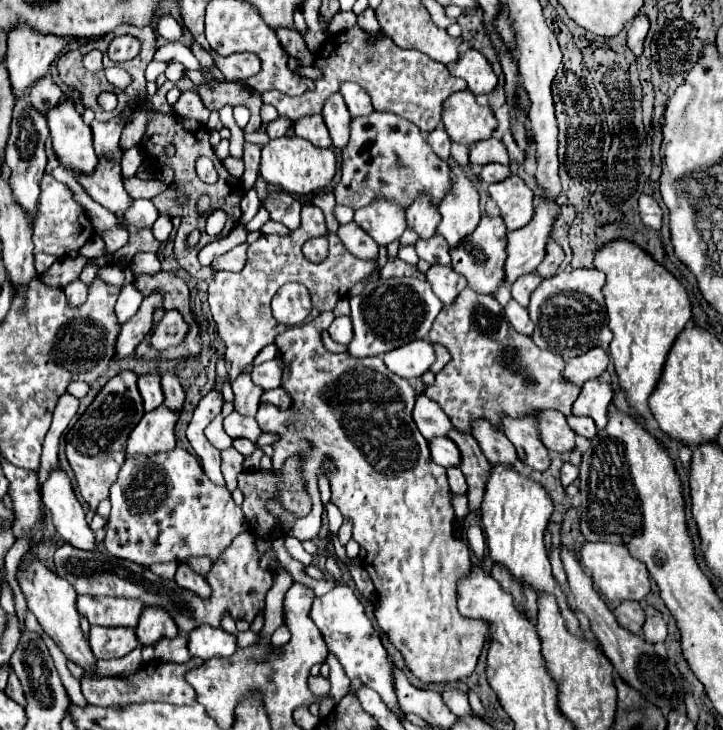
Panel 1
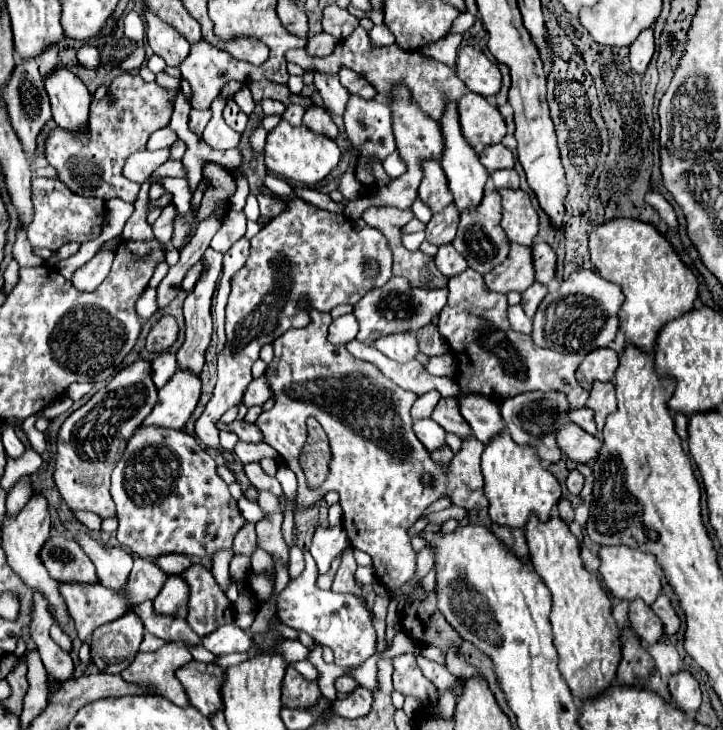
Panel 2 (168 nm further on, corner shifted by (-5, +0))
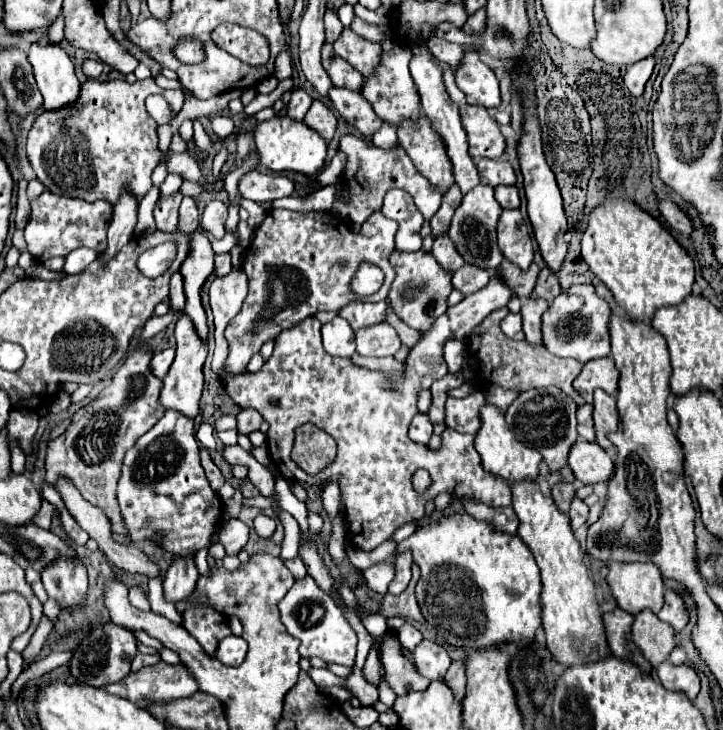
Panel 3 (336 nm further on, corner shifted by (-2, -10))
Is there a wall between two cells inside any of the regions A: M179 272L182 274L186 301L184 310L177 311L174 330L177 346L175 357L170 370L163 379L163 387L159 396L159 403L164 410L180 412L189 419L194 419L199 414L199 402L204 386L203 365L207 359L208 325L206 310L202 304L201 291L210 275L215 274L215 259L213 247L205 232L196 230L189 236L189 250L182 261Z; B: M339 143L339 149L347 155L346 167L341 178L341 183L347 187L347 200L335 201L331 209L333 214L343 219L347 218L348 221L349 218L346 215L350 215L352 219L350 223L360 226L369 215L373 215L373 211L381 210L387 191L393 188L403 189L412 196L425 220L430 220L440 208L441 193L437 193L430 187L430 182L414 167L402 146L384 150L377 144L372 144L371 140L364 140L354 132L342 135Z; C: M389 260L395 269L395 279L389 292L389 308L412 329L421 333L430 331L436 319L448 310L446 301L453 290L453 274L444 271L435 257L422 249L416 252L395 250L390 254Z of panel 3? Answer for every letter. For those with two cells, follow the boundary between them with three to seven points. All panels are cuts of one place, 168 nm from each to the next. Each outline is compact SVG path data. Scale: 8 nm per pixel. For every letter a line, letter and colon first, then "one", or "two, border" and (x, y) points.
A: two, border (183, 310), (191, 321), (197, 336), (206, 344)
B: one
C: one

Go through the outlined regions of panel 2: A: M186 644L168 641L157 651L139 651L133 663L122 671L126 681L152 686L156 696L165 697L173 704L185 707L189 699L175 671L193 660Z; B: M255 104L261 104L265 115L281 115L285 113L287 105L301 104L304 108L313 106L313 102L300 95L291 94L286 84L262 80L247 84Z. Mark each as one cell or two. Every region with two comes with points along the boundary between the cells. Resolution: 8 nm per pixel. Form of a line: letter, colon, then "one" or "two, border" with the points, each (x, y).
A: one
B: two, border (261, 103), (264, 98), (270, 97), (276, 98), (285, 106)

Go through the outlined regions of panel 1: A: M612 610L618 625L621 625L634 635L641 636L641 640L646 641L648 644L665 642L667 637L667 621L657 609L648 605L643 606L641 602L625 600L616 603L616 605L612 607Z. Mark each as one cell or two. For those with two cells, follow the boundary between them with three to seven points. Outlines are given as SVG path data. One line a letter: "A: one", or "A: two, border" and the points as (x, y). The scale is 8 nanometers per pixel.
A: two, border (643, 606), (644, 620), (640, 630), (641, 635)

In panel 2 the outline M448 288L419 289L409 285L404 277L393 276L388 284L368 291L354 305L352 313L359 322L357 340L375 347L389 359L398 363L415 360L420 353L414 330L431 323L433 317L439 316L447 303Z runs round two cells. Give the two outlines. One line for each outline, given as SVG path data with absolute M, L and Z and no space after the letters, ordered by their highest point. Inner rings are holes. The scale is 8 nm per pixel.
M393 276L388 284L375 287L368 291L359 302L354 305L352 313L359 322L357 340L372 346L373 342L385 334L398 332L414 332L414 330L431 323L433 317L439 316L441 309L447 303L448 288L419 289L409 285L404 277Z
M414 332L385 334L384 337L377 338L372 346L386 357L389 357L389 359L393 359L398 363L415 360L416 355L420 353Z

